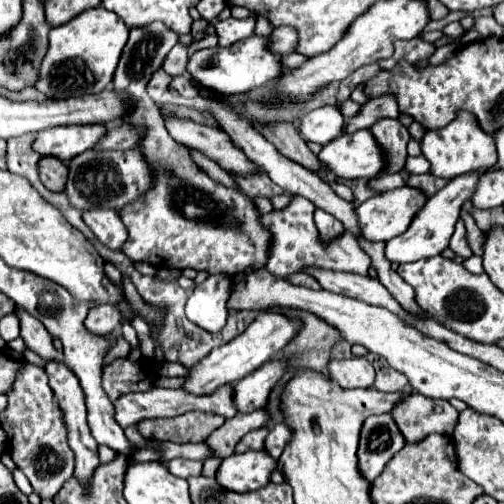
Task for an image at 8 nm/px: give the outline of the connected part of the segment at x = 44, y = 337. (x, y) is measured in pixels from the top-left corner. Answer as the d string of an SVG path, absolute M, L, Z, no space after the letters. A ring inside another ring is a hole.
M19 310L15 312L21 320L21 338L25 340L27 348L39 354L45 362L53 362L57 358L57 350L53 346L51 334L43 328L43 324L39 324L39 320L35 320L33 316L27 316L27 312L19 312Z

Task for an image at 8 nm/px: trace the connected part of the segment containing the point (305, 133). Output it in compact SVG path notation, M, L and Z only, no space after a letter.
M321 106L317 110L311 110L303 116L299 134L305 142L315 144L327 144L335 136L343 134L343 116L337 106Z

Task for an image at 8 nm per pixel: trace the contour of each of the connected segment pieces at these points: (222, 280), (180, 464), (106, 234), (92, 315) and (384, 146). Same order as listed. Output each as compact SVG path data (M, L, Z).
M209 276L187 300L187 318L207 332L219 332L227 322L227 300L231 294L229 276Z
M173 458L167 462L167 470L177 478L189 478L201 474L201 460L185 460L185 458Z
M95 208L89 212L83 212L83 222L105 246L113 250L121 250L123 240L127 240L125 224L119 220L119 214L115 210Z
M91 308L91 312L83 320L83 326L97 336L113 332L119 324L121 324L121 320L119 320L119 312L115 312L115 308Z
M379 120L379 124L371 128L371 134L385 156L385 166L381 174L401 172L407 160L407 144L409 144L407 128L401 126L399 120Z

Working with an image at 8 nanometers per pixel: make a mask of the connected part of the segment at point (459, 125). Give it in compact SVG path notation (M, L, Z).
M459 112L459 116L451 124L447 124L447 128L441 128L439 132L427 132L421 140L421 150L431 164L431 174L445 180L453 180L467 172L487 172L497 162L493 138L479 130L475 120L471 120L471 116L467 116L465 112Z

